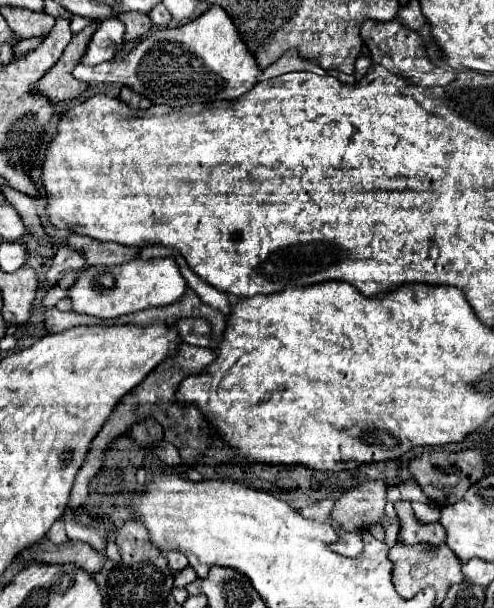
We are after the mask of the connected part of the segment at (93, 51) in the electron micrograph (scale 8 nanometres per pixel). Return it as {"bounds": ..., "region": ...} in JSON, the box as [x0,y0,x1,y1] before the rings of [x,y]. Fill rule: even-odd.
{"bounds":[81,17,125,65],"region":[[[117,17],[101,21],[97,31],[91,35],[91,39],[87,43],[81,63],[83,65],[99,65],[103,61],[113,59],[115,53],[121,49],[123,31],[125,31],[125,27]]]}

